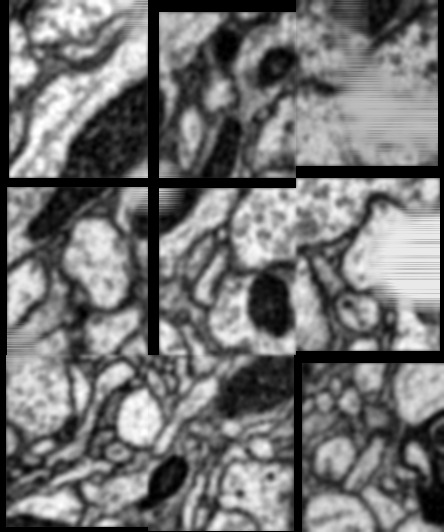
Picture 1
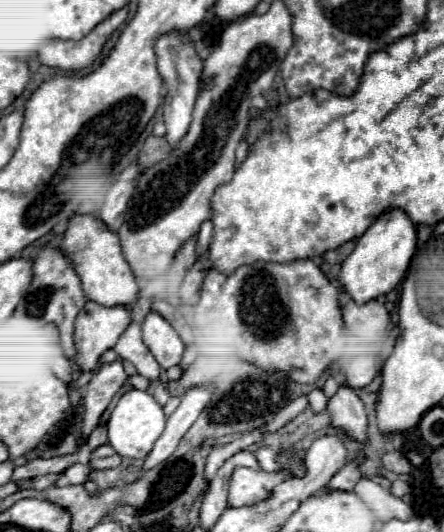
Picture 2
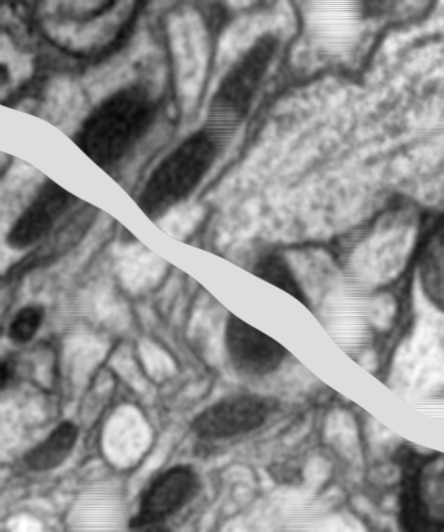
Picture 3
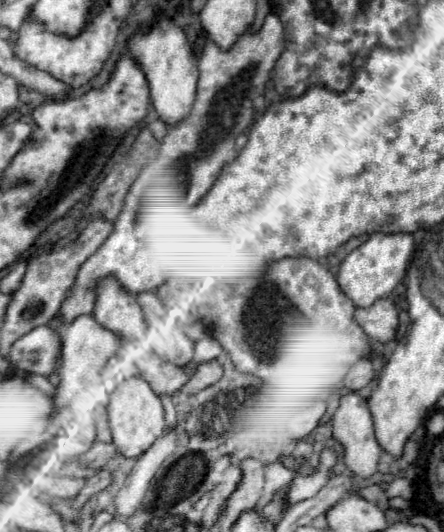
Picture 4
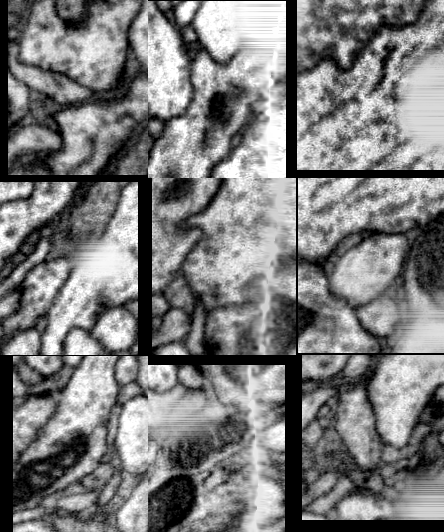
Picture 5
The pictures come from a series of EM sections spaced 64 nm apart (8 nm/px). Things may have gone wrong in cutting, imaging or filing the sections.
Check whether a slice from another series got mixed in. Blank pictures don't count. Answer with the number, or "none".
none

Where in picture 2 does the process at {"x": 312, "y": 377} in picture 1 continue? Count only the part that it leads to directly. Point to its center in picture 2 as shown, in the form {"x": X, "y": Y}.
{"x": 287, "y": 318}

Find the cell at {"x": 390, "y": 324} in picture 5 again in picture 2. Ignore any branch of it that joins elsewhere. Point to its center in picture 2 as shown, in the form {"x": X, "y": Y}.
{"x": 369, "y": 323}

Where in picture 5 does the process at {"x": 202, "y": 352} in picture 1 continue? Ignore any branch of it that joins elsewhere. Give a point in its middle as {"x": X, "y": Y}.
{"x": 156, "y": 305}

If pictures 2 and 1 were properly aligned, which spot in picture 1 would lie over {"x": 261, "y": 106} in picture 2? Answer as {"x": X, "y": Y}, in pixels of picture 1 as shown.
{"x": 272, "y": 118}

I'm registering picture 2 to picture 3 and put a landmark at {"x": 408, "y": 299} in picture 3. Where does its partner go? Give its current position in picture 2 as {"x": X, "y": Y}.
{"x": 400, "y": 312}

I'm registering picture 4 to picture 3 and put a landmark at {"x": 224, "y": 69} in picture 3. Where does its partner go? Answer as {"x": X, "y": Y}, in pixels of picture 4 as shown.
{"x": 209, "y": 91}

